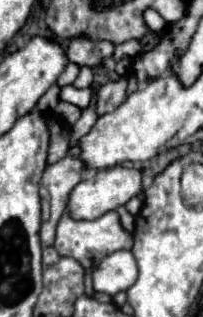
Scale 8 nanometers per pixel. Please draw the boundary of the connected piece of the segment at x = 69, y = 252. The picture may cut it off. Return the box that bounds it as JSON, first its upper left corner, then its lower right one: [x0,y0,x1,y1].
[53,212,133,270]

